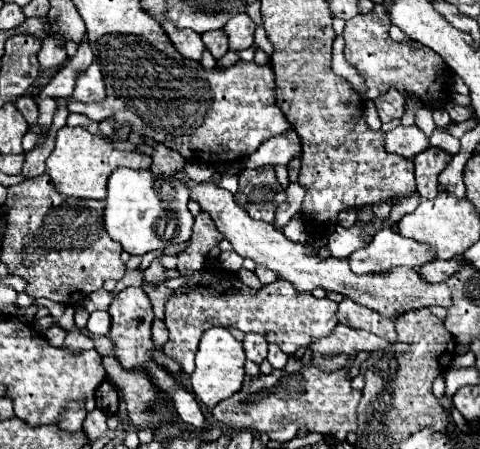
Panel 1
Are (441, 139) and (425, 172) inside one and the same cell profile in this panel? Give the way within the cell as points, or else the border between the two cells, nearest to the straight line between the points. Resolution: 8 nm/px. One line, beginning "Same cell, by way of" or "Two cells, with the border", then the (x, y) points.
Two cells, with the border (430, 146), (437, 147), (438, 149), (443, 149), (446, 153), (449, 153), (453, 156)

